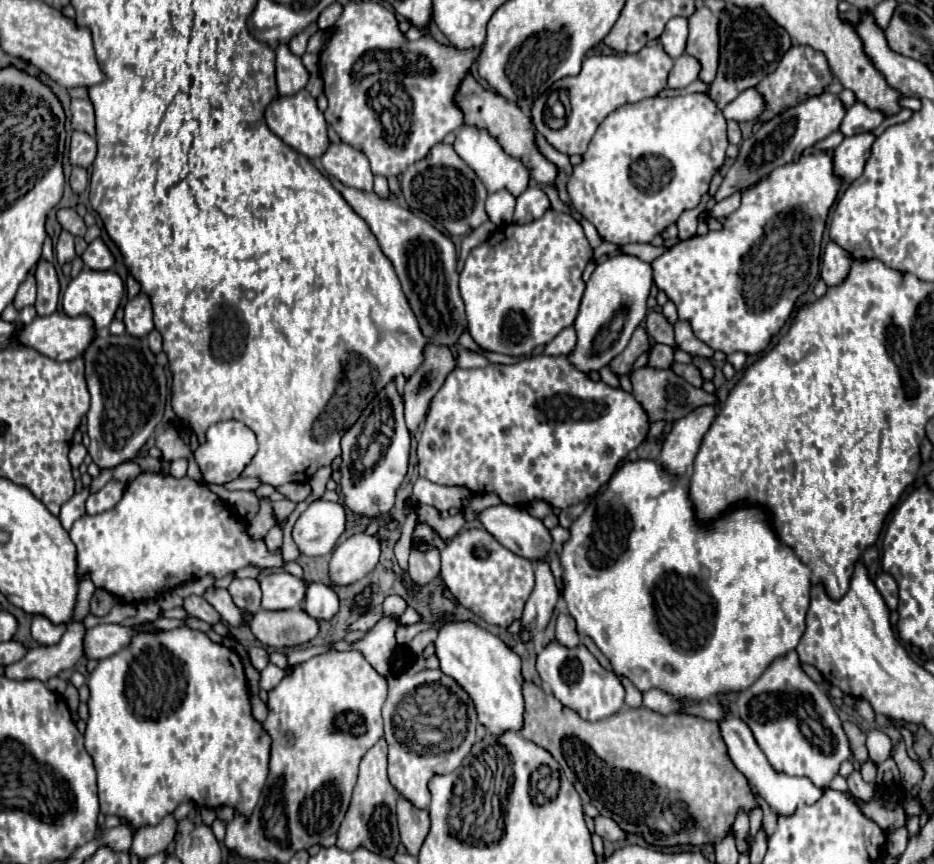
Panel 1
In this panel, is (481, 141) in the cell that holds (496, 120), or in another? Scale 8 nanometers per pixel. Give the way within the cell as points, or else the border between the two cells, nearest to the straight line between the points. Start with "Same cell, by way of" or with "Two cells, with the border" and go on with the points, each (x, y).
Two cells, with the border (464, 125), (487, 131), (495, 140), (499, 141), (501, 148), (509, 156), (523, 163), (527, 172)

